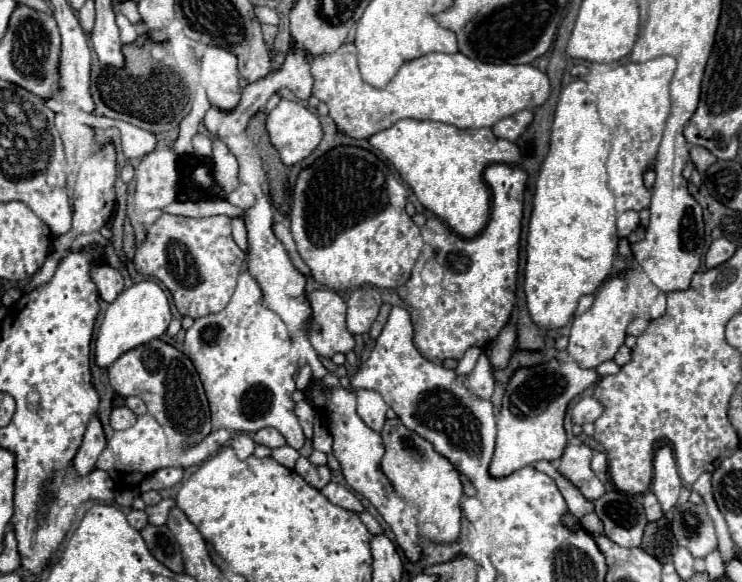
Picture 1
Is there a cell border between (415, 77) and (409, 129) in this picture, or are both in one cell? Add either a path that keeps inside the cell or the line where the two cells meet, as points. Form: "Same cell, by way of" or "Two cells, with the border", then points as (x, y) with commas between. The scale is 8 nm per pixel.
Two cells, with the border (368, 139), (370, 136), (390, 128), (398, 120), (403, 119), (443, 122), (444, 124), (451, 124), (461, 129), (490, 127)

